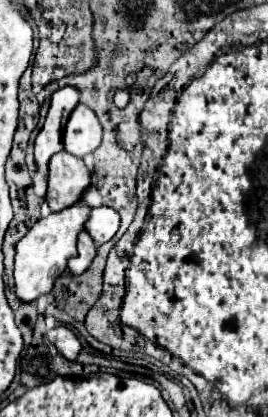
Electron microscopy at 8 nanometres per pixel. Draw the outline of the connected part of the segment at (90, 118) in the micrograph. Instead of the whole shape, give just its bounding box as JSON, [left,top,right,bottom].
[64,104,102,158]

